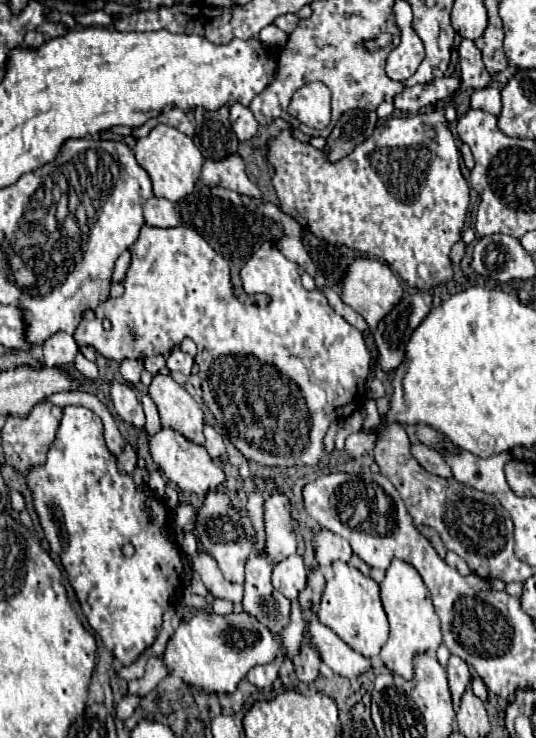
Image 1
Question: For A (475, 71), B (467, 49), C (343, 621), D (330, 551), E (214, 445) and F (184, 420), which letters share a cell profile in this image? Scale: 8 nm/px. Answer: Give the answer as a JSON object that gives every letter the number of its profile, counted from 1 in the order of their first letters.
{"A":1,"B":1,"C":2,"D":3,"E":4,"F":5}

